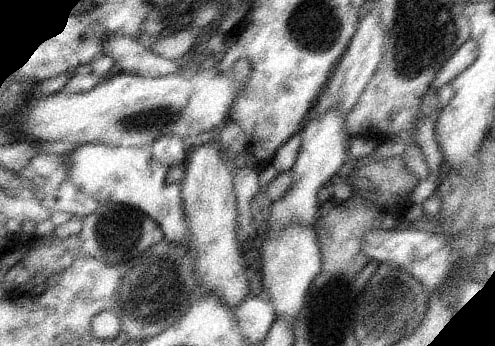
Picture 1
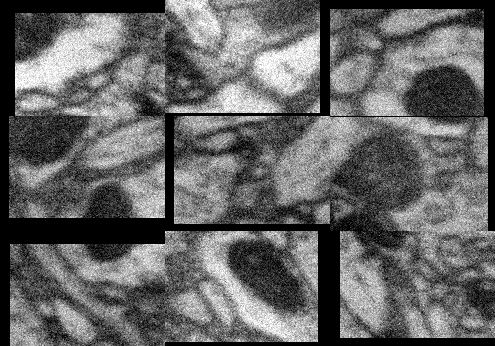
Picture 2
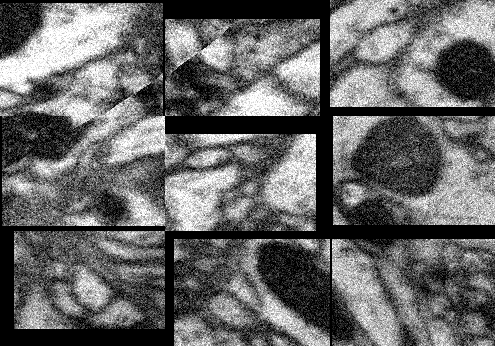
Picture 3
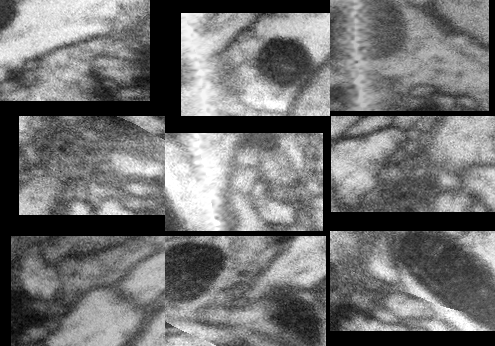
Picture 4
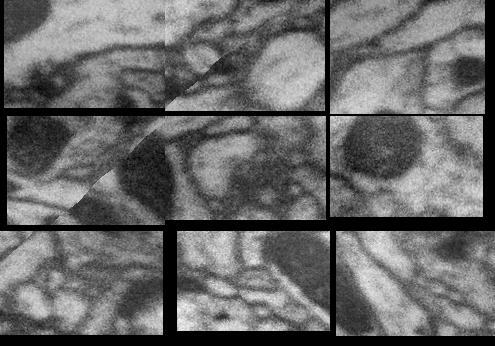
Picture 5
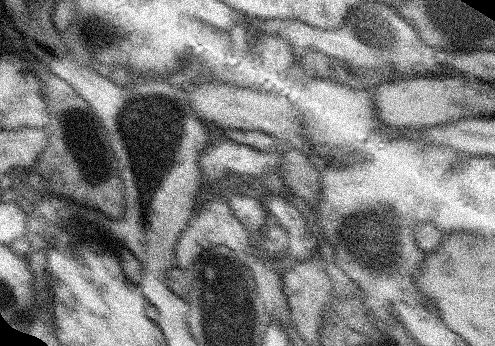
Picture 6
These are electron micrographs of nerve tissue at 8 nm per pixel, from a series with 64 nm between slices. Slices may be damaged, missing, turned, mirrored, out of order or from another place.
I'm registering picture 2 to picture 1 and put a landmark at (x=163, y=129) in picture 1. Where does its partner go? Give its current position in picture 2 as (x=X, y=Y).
(x=264, y=256)

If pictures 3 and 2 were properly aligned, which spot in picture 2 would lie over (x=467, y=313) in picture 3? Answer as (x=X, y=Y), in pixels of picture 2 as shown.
(x=464, y=304)

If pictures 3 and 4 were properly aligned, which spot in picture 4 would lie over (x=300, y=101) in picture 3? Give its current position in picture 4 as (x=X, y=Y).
(x=122, y=320)

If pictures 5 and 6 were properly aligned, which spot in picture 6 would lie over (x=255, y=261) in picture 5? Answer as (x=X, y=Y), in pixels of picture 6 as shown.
(x=180, y=263)

